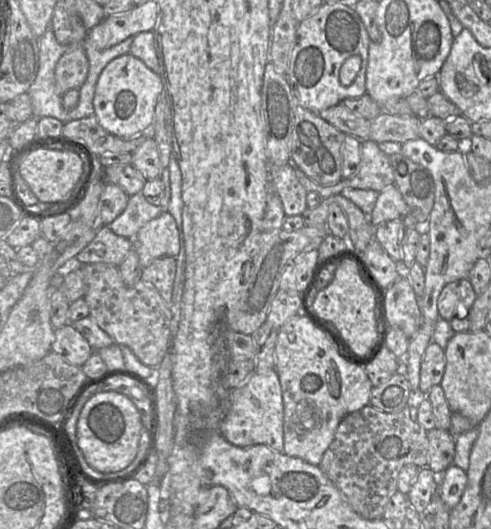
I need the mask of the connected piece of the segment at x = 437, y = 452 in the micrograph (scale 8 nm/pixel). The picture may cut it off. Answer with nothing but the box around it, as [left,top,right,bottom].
[427,428,455,473]

